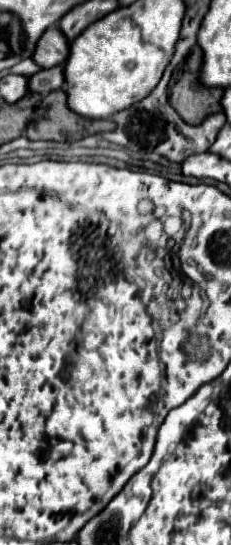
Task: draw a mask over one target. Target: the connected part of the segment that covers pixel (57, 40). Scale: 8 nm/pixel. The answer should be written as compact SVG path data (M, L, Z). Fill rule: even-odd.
M51 26L39 38L35 54L33 54L33 60L41 68L49 68L49 66L63 64L67 56L69 56L69 42L67 42L65 34L61 34L61 30L57 26Z

